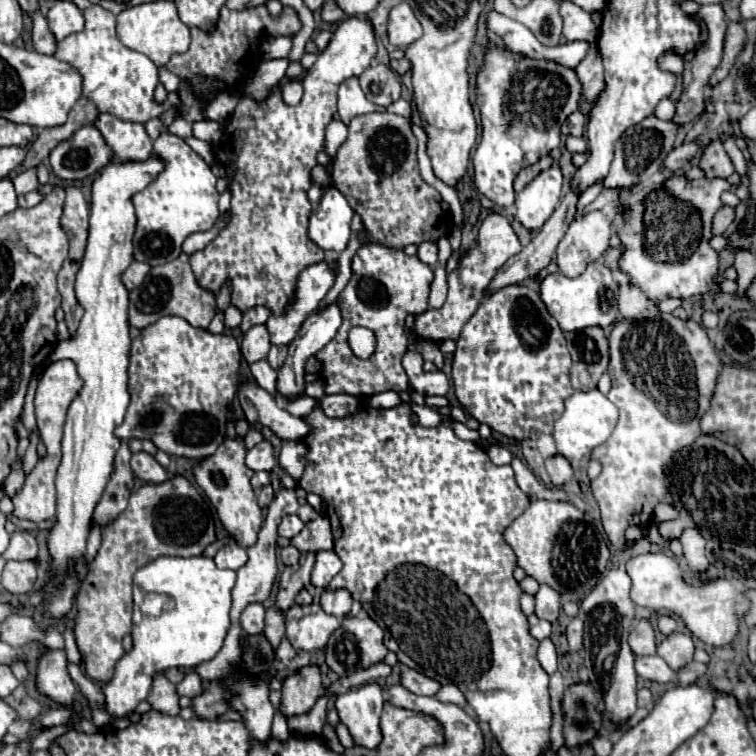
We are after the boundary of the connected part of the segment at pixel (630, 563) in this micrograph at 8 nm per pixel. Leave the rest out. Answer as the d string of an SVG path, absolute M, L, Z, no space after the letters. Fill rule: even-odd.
M666 553L636 555L626 561L626 571L632 579L630 597L636 605L654 611L666 609L680 615L686 627L706 645L714 647L728 645L738 633L738 621L750 609L750 601L744 597L744 591L736 581L730 579L696 581L690 577L682 577L678 561Z

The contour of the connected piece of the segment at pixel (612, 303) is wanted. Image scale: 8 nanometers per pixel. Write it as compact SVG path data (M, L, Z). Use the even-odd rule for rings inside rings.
M600 261L590 263L580 277L566 277L562 273L552 273L540 281L540 297L548 313L558 321L562 331L578 331L584 327L608 327L618 319L618 283L612 271Z

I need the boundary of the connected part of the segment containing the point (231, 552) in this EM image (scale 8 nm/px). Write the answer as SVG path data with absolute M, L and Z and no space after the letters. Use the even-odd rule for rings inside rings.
M232 543L232 545L226 545L226 547L222 547L218 553L216 553L216 557L214 557L214 561L216 561L216 565L220 567L220 569L240 569L246 561L248 561L248 555L246 555L246 549L242 549L242 547L238 547L236 543Z

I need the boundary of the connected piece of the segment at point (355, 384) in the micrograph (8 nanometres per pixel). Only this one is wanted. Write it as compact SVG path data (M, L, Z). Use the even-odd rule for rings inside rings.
M364 243L352 259L352 273L352 279L336 301L342 313L342 327L336 337L316 353L316 359L322 363L324 391L326 395L346 393L354 397L370 397L382 391L404 393L408 391L408 375L402 367L402 357L408 351L404 319L410 313L424 313L428 309L434 271L416 255L406 255L402 249ZM356 325L376 335L376 349L368 359L358 359L348 347L348 331Z

